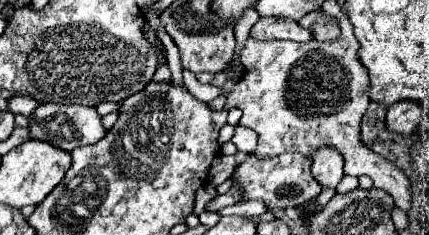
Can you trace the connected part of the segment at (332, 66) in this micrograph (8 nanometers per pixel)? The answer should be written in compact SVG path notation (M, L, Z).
M341 17L339 27L341 37L329 43L315 39L307 43L255 41L249 37L241 53L245 71L227 95L225 109L239 107L243 111L239 125L259 135L255 155L269 157L297 151L313 157L321 147L337 149L345 159L347 175L369 175L377 189L391 193L395 205L407 211L411 205L409 179L405 179L405 173L399 171L395 163L377 155L361 141L361 117L371 103L369 73L363 63L359 63L359 43L353 35L351 21Z

